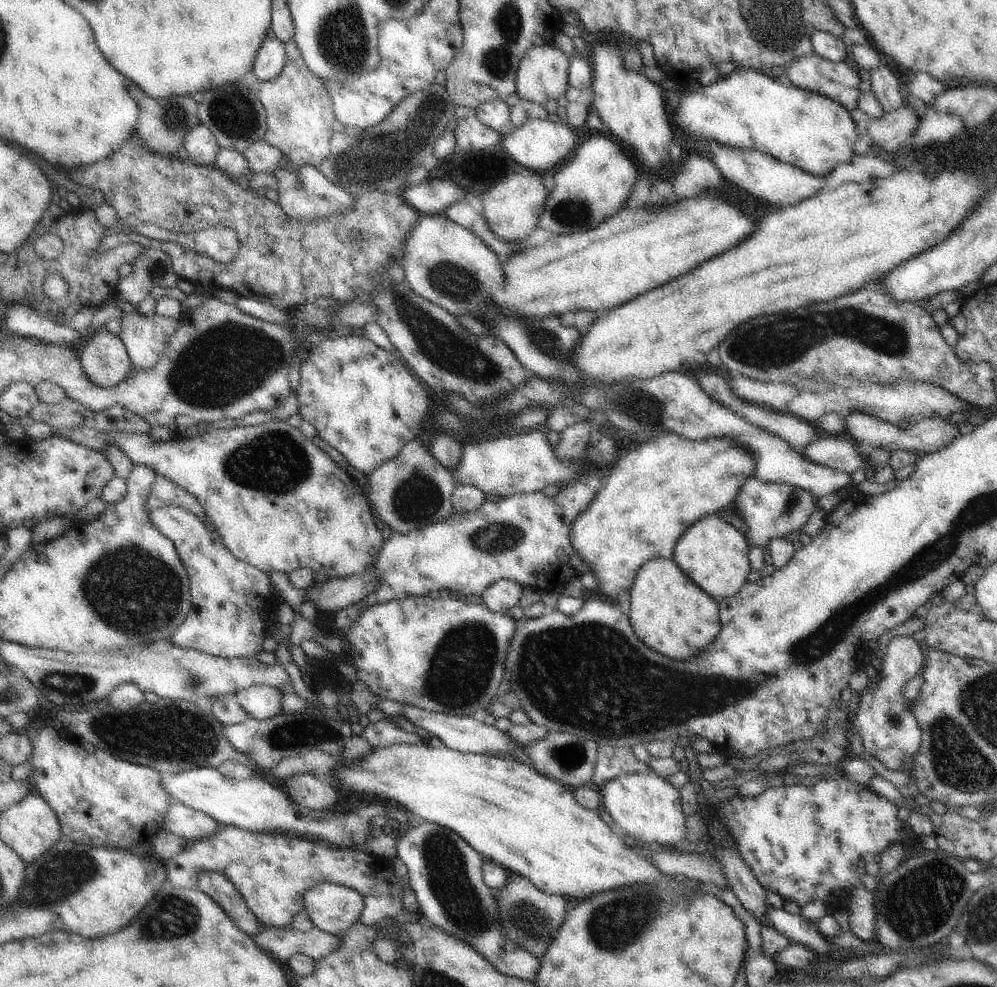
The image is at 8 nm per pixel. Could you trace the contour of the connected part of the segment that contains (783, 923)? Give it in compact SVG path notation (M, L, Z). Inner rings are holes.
M770 905L766 912L766 920L792 943L808 946L812 951L823 955L830 955L831 947L819 932L815 923L811 923L801 914L790 914L785 910L776 910Z

